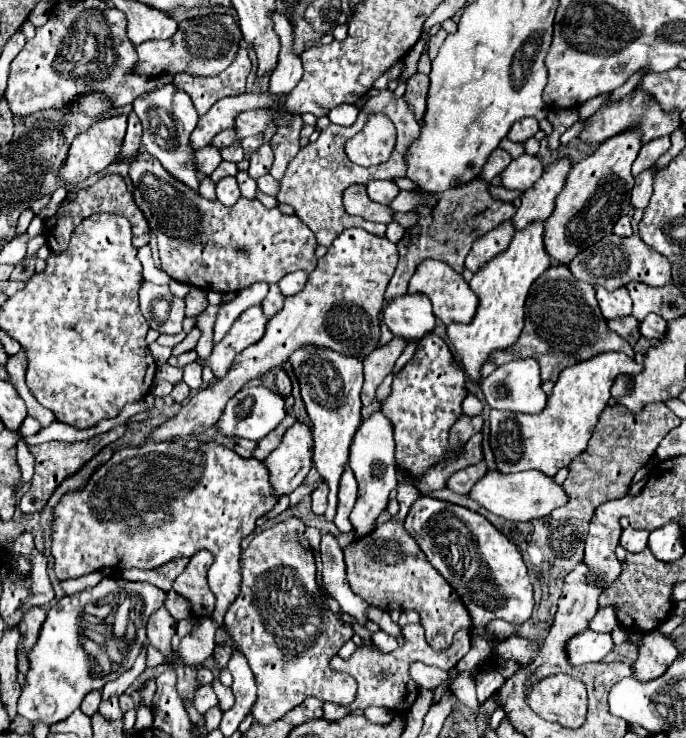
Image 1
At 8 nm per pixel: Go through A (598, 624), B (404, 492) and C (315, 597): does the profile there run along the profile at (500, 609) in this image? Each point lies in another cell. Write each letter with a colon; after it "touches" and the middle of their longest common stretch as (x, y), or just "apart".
A: apart
B: touches (411, 506)
C: apart

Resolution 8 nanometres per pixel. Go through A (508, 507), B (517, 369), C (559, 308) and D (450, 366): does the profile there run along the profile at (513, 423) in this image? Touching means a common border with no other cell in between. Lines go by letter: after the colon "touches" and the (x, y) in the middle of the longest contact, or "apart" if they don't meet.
A: touches (525, 470)
B: touches (522, 412)
C: touches (591, 358)
D: apart

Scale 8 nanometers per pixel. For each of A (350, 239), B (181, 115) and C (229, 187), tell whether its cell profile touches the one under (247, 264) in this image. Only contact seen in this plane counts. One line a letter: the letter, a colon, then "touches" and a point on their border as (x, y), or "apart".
A: touches (314, 268)
B: touches (168, 171)
C: touches (226, 205)

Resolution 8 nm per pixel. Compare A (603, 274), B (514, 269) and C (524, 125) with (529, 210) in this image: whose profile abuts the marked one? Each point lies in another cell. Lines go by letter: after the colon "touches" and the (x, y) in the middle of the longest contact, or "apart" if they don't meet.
A: apart
B: touches (528, 225)
C: apart

